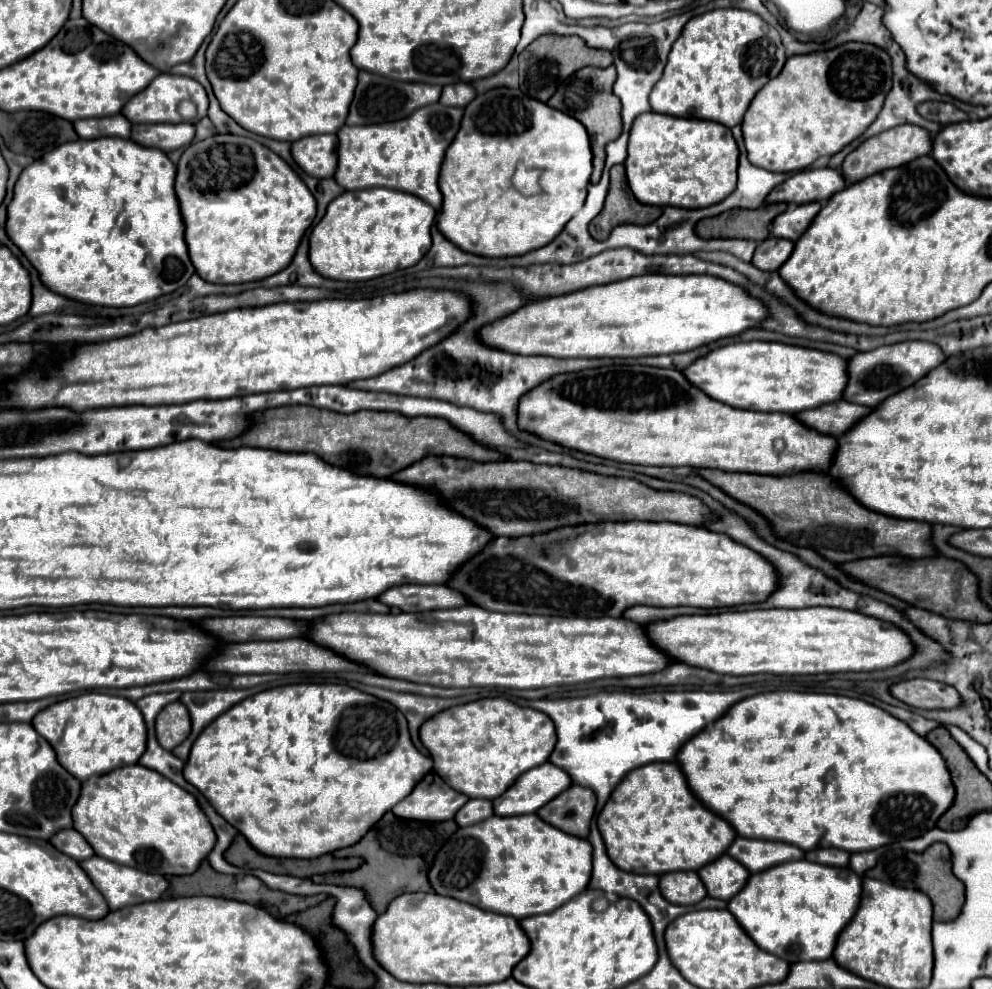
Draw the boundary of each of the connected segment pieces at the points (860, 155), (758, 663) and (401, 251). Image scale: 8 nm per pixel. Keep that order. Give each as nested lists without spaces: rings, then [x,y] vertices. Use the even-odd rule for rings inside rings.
[[[901,124],[893,130],[885,130],[869,140],[865,140],[857,150],[853,150],[845,162],[843,162],[843,176],[849,182],[857,182],[869,174],[887,170],[887,168],[895,168],[895,166],[903,166],[919,156],[927,156],[933,148],[933,138],[929,134],[929,130],[921,128],[921,126],[909,126],[909,124]]]
[[[810,607],[804,609],[755,609],[748,611],[726,611],[721,614],[701,616],[677,616],[647,624],[649,638],[655,646],[665,650],[673,660],[689,666],[707,668],[719,674],[747,676],[747,674],[835,674],[835,672],[873,672],[893,668],[913,656],[913,644],[909,636],[889,622],[877,622],[865,614],[849,612],[832,607]]]
[[[369,188],[357,192],[343,192],[329,206],[323,220],[311,230],[309,236],[309,260],[313,268],[333,280],[371,280],[377,276],[391,274],[399,268],[415,266],[431,246],[431,226],[435,222],[435,210],[421,198],[391,190],[391,188]]]

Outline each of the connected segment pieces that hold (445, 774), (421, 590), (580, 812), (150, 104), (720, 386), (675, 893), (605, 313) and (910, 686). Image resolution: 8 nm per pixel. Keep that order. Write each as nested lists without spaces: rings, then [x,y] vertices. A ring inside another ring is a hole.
[[[505,698],[453,706],[429,718],[419,736],[435,762],[433,770],[453,790],[487,800],[501,796],[525,770],[543,764],[555,746],[555,726],[547,714],[517,706]]]
[[[395,586],[389,588],[379,596],[379,602],[387,606],[395,606],[401,612],[427,612],[427,610],[447,610],[447,608],[461,608],[471,602],[465,602],[461,594],[449,590],[449,586]]]
[[[571,784],[565,792],[545,804],[537,814],[545,822],[557,826],[559,830],[565,830],[567,834],[587,838],[591,818],[595,814],[595,802],[597,798],[593,790],[579,784]]]
[[[159,74],[141,94],[135,94],[123,106],[121,114],[125,118],[129,118],[129,122],[133,122],[133,124],[139,124],[139,122],[145,122],[145,124],[149,122],[151,124],[153,120],[165,120],[165,122],[171,122],[171,124],[179,124],[179,122],[183,122],[181,116],[185,122],[195,123],[197,120],[201,120],[203,116],[207,116],[207,108],[209,108],[209,98],[207,98],[205,88],[199,82],[195,82],[193,78],[185,78],[185,76]],[[190,100],[193,100],[193,102]],[[177,104],[179,104],[178,108]],[[177,110],[181,116],[177,114]]]
[[[735,342],[713,350],[683,370],[685,378],[719,402],[759,412],[799,414],[841,400],[849,362],[833,352],[789,346],[781,342]]]
[[[693,870],[661,874],[659,888],[661,888],[661,894],[665,896],[665,900],[669,900],[673,904],[683,904],[683,906],[697,904],[707,896],[707,890],[705,890],[699,874]]]
[[[633,276],[609,286],[593,286],[577,290],[573,294],[551,296],[537,302],[529,302],[521,310],[481,328],[481,338],[489,346],[497,346],[515,354],[545,354],[557,358],[639,358],[659,356],[673,352],[689,352],[705,342],[717,342],[721,338],[739,336],[745,330],[757,328],[757,322],[769,314],[765,302],[745,294],[741,286],[733,286],[717,276]]]
[[[925,678],[899,682],[891,686],[891,694],[901,702],[921,710],[949,710],[959,708],[963,704],[961,694],[953,686]]]

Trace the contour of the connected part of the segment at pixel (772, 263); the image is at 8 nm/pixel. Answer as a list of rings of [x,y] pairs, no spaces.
[[[765,238],[765,242],[761,242],[753,254],[753,264],[759,270],[779,270],[779,266],[785,264],[785,260],[791,256],[793,252],[793,242],[789,242],[787,238]]]

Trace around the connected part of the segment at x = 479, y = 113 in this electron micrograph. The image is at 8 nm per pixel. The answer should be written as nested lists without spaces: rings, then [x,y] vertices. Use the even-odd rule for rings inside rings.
[[[495,88],[485,94],[479,94],[465,108],[461,128],[455,140],[451,142],[441,166],[439,188],[443,192],[443,208],[437,218],[439,224],[437,228],[443,234],[447,234],[447,238],[461,250],[489,258],[521,256],[525,252],[541,248],[549,244],[563,230],[563,226],[569,222],[573,214],[581,210],[587,198],[587,186],[593,172],[591,160],[593,154],[589,146],[589,134],[585,126],[581,126],[581,122],[577,122],[573,116],[561,110],[553,110],[551,106],[537,102],[525,96],[521,90],[513,88]]]

